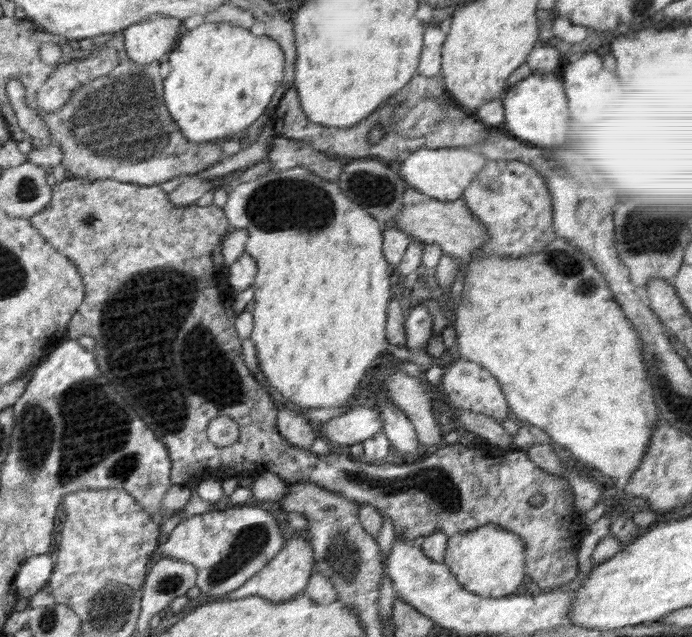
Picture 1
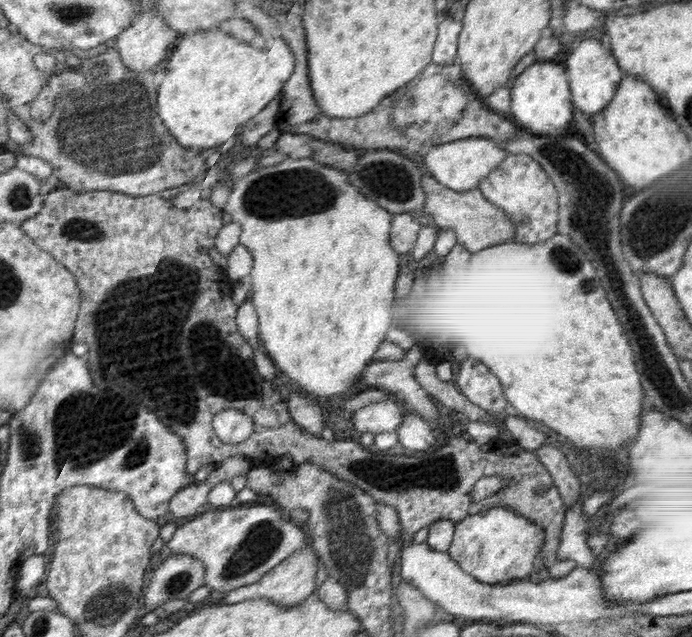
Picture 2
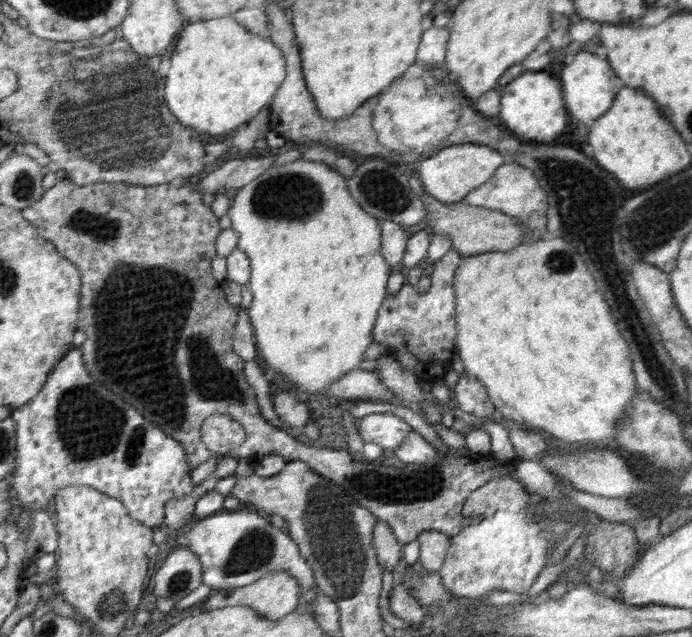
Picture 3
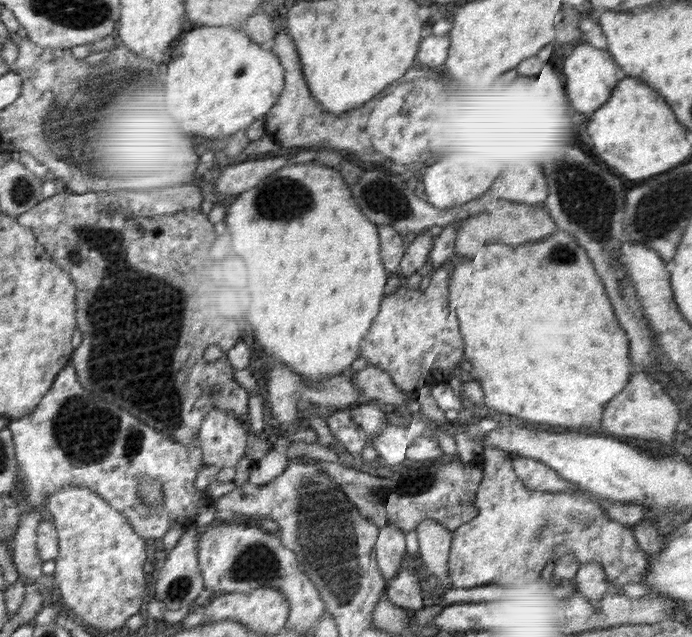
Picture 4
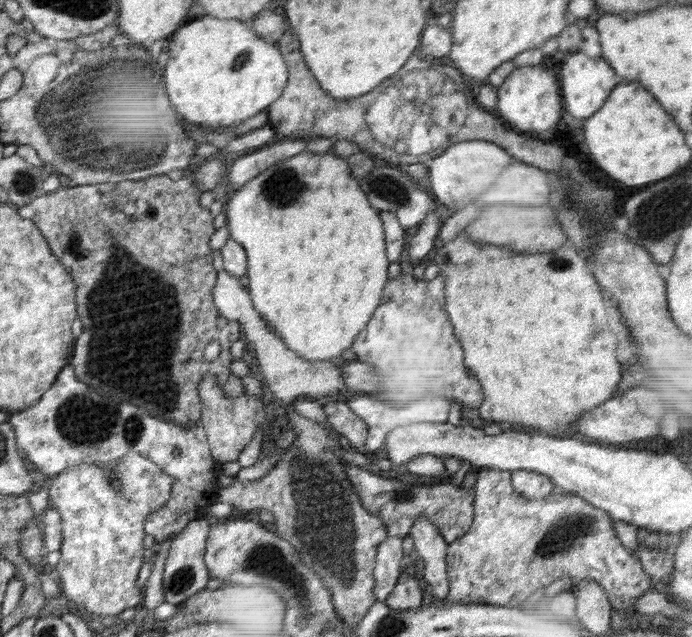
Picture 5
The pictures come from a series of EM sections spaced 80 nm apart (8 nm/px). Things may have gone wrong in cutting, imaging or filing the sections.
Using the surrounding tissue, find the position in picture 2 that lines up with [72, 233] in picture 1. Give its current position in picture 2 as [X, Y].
[67, 242]

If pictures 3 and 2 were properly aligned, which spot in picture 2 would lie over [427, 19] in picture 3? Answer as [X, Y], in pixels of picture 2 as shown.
[442, 13]

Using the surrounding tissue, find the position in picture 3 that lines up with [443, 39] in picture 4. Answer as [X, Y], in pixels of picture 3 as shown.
[445, 31]

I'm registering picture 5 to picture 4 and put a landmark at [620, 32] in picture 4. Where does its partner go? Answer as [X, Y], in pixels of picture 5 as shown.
[618, 40]

